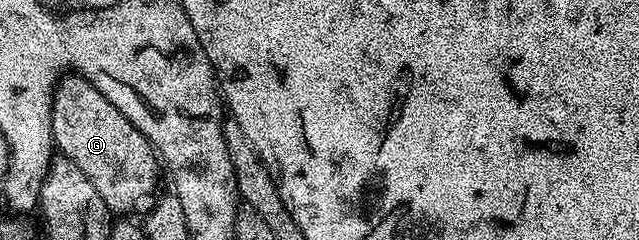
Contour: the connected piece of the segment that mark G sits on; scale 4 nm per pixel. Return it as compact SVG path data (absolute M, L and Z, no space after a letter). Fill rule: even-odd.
M67 72L60 77L53 87L51 96L51 141L61 149L62 157L73 160L89 180L97 192L101 192L101 200L105 200L107 209L115 216L143 216L156 205L155 177L161 170L161 162L147 137L137 129L89 80L78 72Z

